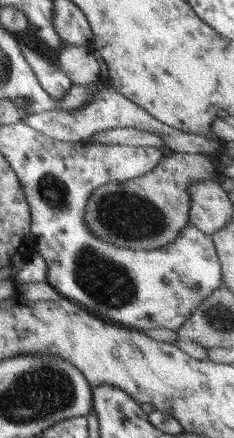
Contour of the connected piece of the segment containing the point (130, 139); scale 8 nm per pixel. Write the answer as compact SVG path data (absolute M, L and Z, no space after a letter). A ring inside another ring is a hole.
M117 128L100 131L90 138L105 145L134 145L137 147L166 148L164 140L155 132L135 128Z

